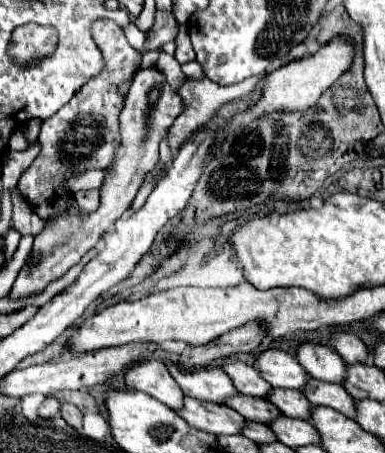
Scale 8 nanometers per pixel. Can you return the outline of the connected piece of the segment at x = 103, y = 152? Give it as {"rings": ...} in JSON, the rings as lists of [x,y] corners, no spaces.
{"rings":[[[97,20],[92,25],[91,33],[104,58],[112,58],[112,66],[104,68],[104,72],[92,78],[92,82],[84,84],[68,104],[42,122],[38,134],[40,154],[18,182],[18,188],[30,208],[36,214],[42,214],[42,220],[48,224],[66,216],[72,208],[74,194],[66,184],[68,178],[78,176],[90,168],[106,170],[112,164],[114,150],[120,146],[118,118],[126,102],[126,94],[120,92],[120,86],[130,82],[142,64],[140,52],[128,44],[123,30],[112,20]]]}

